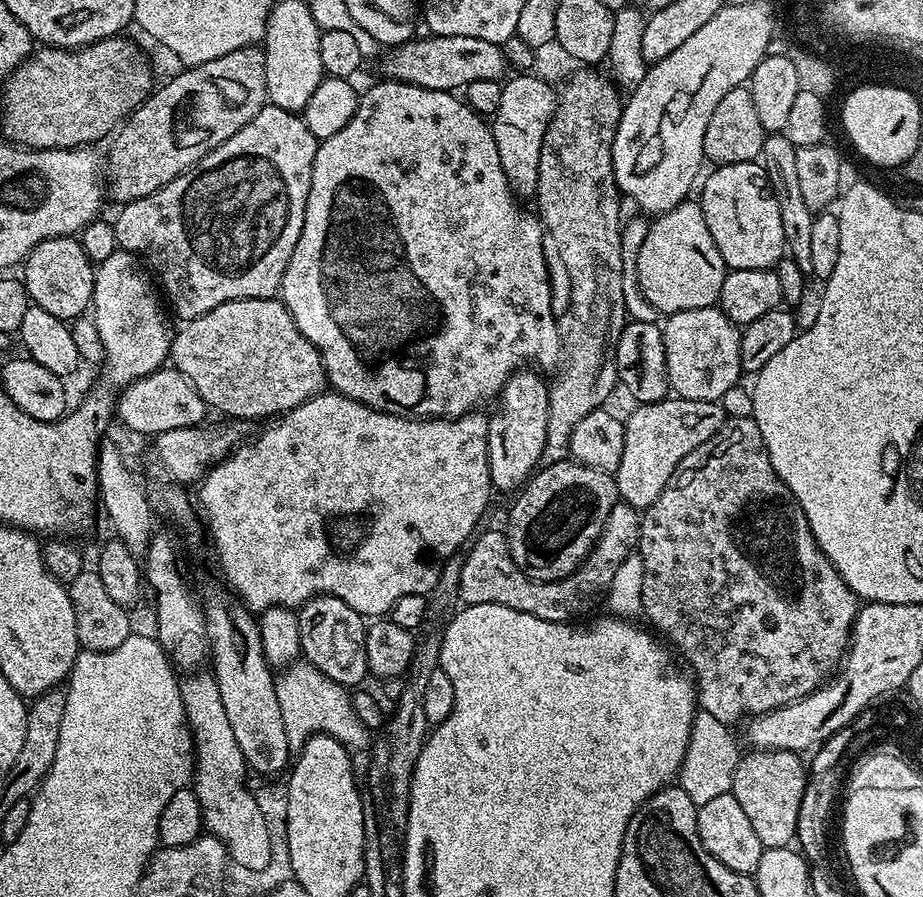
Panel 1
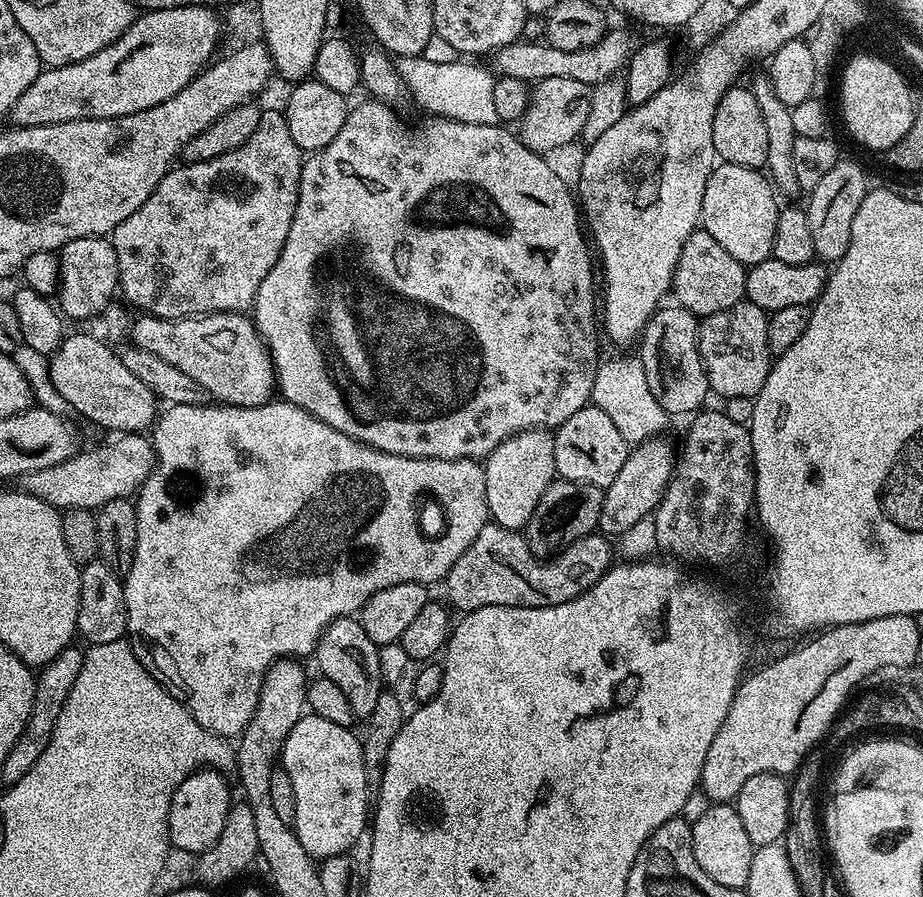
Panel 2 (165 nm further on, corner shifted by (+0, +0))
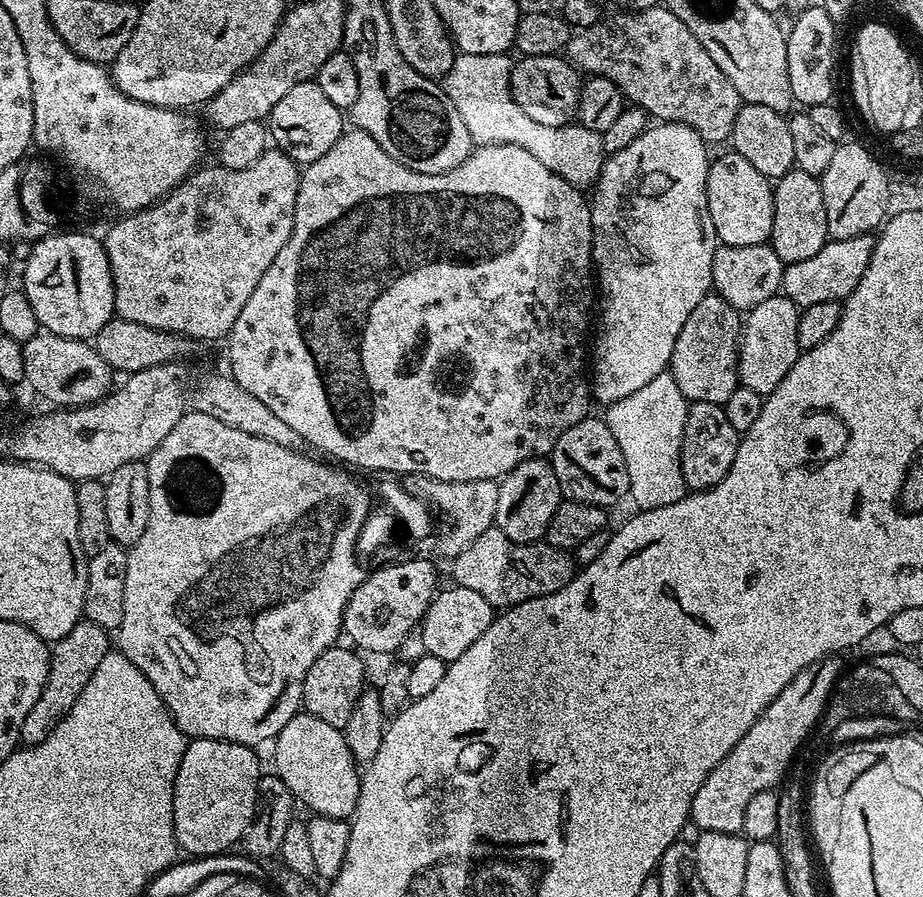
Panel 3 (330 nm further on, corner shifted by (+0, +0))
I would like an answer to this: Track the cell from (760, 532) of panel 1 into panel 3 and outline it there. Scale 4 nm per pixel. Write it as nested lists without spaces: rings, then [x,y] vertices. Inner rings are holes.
[[[710,402],[689,403],[680,443],[680,465],[685,485],[692,490],[703,490],[722,482],[734,462],[734,454],[738,454],[740,437],[741,433],[730,426],[721,405]]]

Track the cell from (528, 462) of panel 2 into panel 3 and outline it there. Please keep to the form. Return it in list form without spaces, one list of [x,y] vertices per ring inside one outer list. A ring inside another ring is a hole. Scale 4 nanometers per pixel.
[[[544,458],[522,462],[505,474],[499,486],[495,527],[519,544],[543,541],[548,534],[550,518],[554,518],[554,510],[562,503],[558,478],[551,463]]]

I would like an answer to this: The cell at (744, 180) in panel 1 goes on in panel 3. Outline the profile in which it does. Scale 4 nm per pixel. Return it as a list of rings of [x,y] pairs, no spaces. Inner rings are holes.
[[[728,150],[725,156],[720,156],[708,165],[708,209],[712,225],[716,231],[716,239],[721,245],[730,246],[758,246],[767,244],[772,239],[772,223],[774,222],[773,185],[768,177],[758,174],[742,154],[735,150]]]

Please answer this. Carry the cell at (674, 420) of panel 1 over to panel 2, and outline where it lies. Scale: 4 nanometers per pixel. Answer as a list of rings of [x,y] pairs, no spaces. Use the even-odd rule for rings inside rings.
[[[653,438],[650,440],[641,441],[636,447],[633,447],[627,456],[626,462],[622,464],[622,469],[614,478],[614,482],[606,488],[603,498],[602,513],[599,515],[597,529],[610,538],[618,538],[622,533],[625,533],[636,522],[647,519],[660,504],[661,498],[664,497],[664,492],[668,488],[669,482],[672,480],[675,473],[676,450],[668,444],[663,444],[663,439]]]

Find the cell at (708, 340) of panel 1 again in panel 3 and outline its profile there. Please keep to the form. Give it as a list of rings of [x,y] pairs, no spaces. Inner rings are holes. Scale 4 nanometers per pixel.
[[[777,294],[747,309],[740,329],[740,347],[736,354],[736,374],[743,387],[754,390],[759,396],[768,397],[786,378],[790,366],[801,354],[798,342],[798,322],[801,309],[789,296]]]

